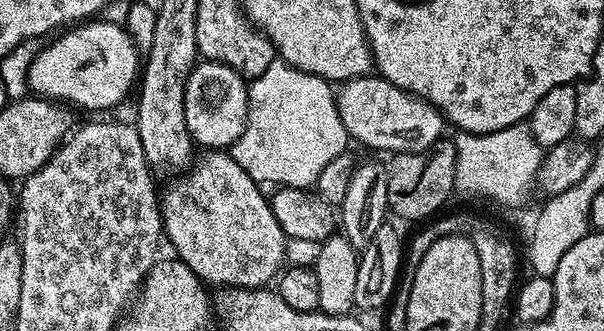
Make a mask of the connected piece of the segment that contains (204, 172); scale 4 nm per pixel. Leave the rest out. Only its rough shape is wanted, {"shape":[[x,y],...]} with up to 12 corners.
{"shape":[[210,152],[160,194],[164,238],[214,288],[265,287],[288,239]]}

